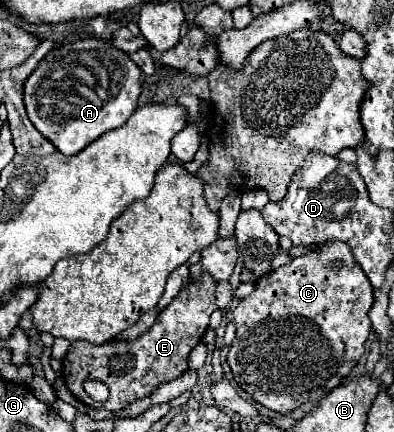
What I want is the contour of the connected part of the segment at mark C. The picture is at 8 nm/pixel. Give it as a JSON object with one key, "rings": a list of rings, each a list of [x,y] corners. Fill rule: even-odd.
{"rings":[[[326,241],[318,253],[296,257],[290,265],[270,271],[256,281],[254,293],[242,299],[234,309],[238,331],[228,351],[228,365],[234,381],[256,403],[282,415],[298,409],[302,403],[324,399],[346,379],[364,353],[364,343],[372,329],[368,319],[372,303],[374,289],[360,265],[356,265],[348,245],[342,241]]]}

